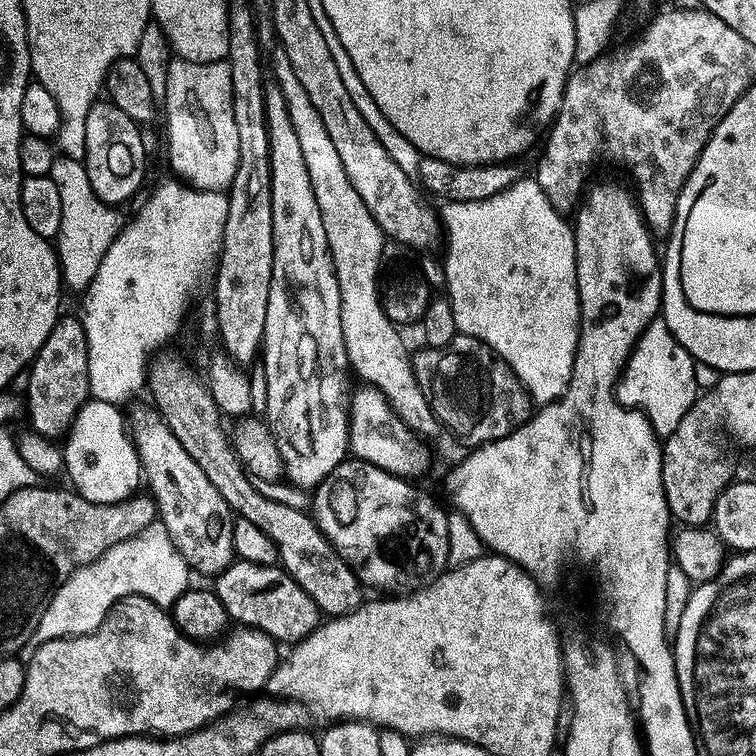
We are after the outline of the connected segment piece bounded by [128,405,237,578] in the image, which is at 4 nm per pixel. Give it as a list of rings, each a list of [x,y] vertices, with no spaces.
[[[149,405],[136,407],[128,416],[130,436],[142,463],[143,477],[156,503],[159,521],[170,534],[173,546],[195,573],[216,578],[236,560],[234,513],[207,478],[159,412]]]

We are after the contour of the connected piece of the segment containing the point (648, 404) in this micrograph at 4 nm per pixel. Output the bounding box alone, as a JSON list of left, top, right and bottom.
[616,318,701,438]

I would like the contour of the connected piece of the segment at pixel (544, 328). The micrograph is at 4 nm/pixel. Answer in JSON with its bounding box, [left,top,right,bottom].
[442,178,580,406]

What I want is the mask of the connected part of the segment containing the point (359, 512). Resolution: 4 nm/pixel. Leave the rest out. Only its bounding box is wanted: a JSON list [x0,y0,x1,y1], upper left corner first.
[314,458,454,594]

